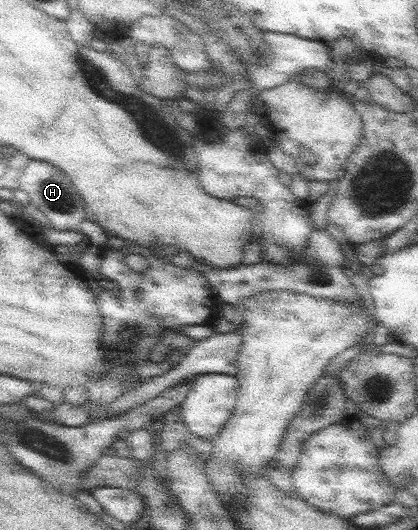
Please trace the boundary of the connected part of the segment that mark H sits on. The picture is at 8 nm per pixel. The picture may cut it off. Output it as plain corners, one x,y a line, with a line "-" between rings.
31,159
21,173
18,183
18,188
24,190
31,198
31,203
45,214
51,227
61,231
79,230
81,222
86,218
85,201
64,170
48,160

